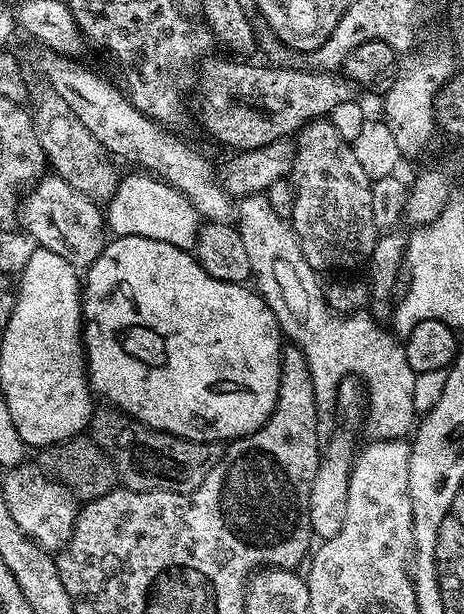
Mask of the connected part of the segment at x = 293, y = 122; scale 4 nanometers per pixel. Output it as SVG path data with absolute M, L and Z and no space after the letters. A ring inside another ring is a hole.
M207 56L201 62L201 86L203 95L199 98L199 110L203 113L203 126L219 141L227 146L236 146L236 151L256 150L273 140L290 139L298 135L303 126L314 119L330 115L337 104L356 101L356 83L343 72L329 70L292 70L282 64L262 64L254 66L251 60L232 60Z

